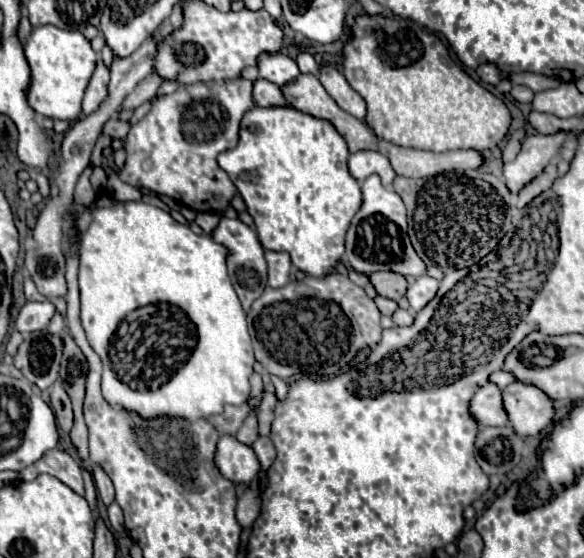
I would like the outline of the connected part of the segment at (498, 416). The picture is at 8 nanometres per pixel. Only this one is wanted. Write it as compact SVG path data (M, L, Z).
M495 384L481 386L469 400L469 414L479 428L485 426L505 426L507 416L503 414L499 388Z

